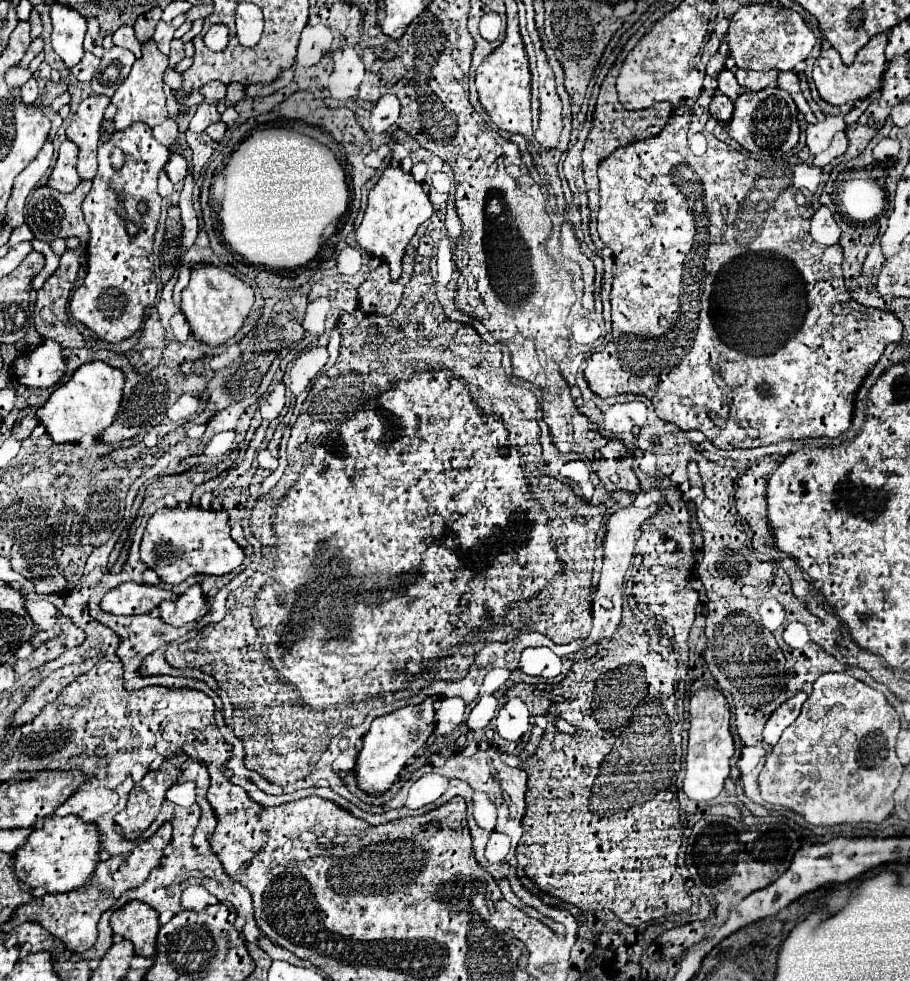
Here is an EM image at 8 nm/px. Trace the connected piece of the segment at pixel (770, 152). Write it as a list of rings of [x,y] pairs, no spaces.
[[[764,88],[760,92],[744,92],[734,104],[728,96],[716,94],[710,102],[710,114],[720,122],[728,122],[732,118],[728,122],[730,138],[734,138],[748,152],[760,154],[762,158],[778,158],[798,144],[798,108],[786,90]]]

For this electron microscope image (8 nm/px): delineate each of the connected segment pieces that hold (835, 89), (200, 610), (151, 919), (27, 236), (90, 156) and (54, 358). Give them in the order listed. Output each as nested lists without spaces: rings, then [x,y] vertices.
[[[876,34],[862,50],[858,50],[854,64],[850,64],[850,66],[846,66],[840,60],[840,54],[834,48],[822,50],[814,62],[814,72],[812,72],[812,78],[814,78],[820,98],[826,100],[828,104],[840,106],[840,104],[848,104],[848,102],[866,98],[874,90],[878,90],[880,82],[882,82],[882,74],[884,74],[884,64],[886,64],[886,58],[884,58],[886,42],[888,42],[886,34]]]
[[[194,584],[182,596],[178,596],[178,600],[162,602],[160,610],[162,610],[160,616],[166,624],[184,626],[188,622],[200,620],[208,612],[208,604],[206,604],[200,584]]]
[[[140,900],[126,902],[112,914],[110,926],[114,934],[120,934],[134,944],[138,956],[152,958],[156,954],[156,936],[160,930],[160,922],[158,912],[148,904]]]
[[[24,223],[20,228],[13,230],[10,238],[8,240],[9,247],[13,247],[14,245],[19,244],[23,241],[31,241],[33,239],[33,234],[29,228],[29,226]]]
[[[94,94],[94,96],[86,98],[80,104],[74,120],[66,128],[66,138],[72,140],[80,150],[80,154],[78,154],[78,174],[80,174],[82,180],[92,180],[94,174],[96,174],[96,148],[98,148],[98,140],[100,140],[100,122],[104,118],[104,110],[106,110],[108,104],[110,104],[108,96],[96,96]]]
[[[44,340],[32,352],[14,360],[14,378],[28,388],[50,388],[64,372],[62,348],[54,340]]]

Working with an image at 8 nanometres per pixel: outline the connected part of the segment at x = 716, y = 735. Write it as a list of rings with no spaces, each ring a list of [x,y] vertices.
[[[700,688],[690,700],[690,740],[686,754],[686,774],[684,774],[684,794],[696,802],[708,802],[716,798],[724,780],[730,774],[730,758],[734,754],[734,742],[730,734],[730,708],[726,698],[716,688]]]

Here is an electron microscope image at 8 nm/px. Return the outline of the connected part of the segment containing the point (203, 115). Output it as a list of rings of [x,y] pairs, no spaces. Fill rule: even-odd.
[[[202,102],[196,108],[196,112],[194,112],[192,120],[190,120],[190,128],[188,130],[192,130],[192,132],[204,132],[210,124],[214,124],[218,120],[220,120],[220,114],[216,112],[216,104]]]

